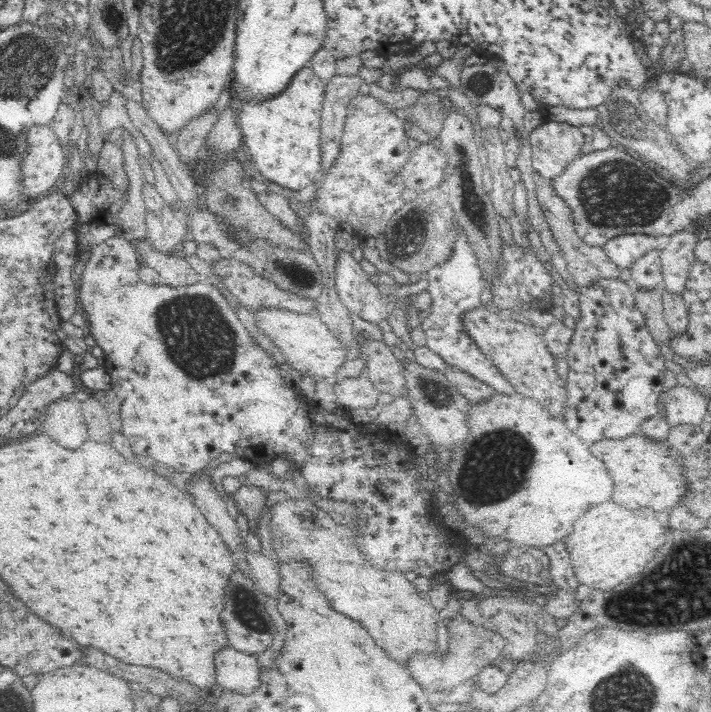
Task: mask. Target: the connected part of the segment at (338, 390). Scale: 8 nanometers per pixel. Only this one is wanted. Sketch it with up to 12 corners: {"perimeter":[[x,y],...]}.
{"perimeter":[[366,375],[333,383],[337,406],[372,407],[381,394]]}

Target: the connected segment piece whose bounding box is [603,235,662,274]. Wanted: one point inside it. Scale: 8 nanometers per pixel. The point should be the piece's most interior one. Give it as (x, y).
(623, 251)

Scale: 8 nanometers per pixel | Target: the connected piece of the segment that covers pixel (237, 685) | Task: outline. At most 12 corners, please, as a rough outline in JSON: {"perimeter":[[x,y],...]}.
{"perimeter":[[218,652],[217,689],[252,694],[261,680],[256,656]]}

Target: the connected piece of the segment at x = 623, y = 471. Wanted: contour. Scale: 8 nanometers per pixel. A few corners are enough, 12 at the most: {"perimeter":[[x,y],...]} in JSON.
{"perimeter":[[636,432],[592,446],[628,508],[686,500],[682,456]]}

